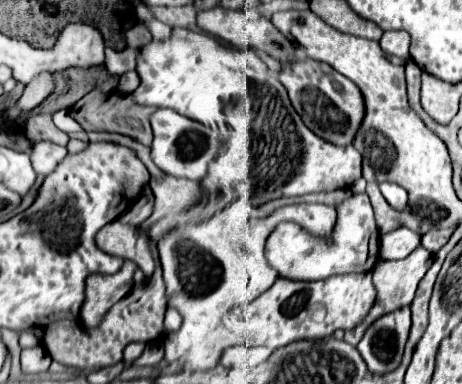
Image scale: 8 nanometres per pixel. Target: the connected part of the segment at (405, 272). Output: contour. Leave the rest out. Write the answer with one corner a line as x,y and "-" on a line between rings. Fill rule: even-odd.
422,245
418,246
408,258
404,260
382,260
376,270
374,270
374,284
378,288
378,300
370,312
370,316
360,324
360,328
354,328
350,332
346,332
344,340
352,346
358,346
364,332
368,330
366,324
374,324
380,316
386,316
388,312
396,312
396,308
404,308
404,306
410,306
412,300
414,300
414,294
416,294
416,288
420,284
420,280
424,278
424,275
433,263
432,254
427,251

